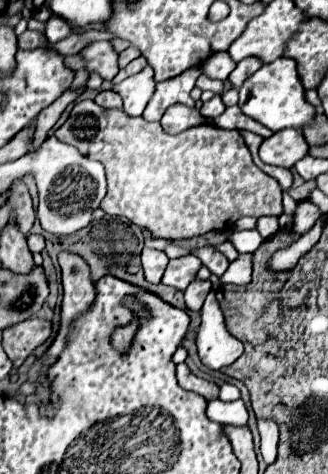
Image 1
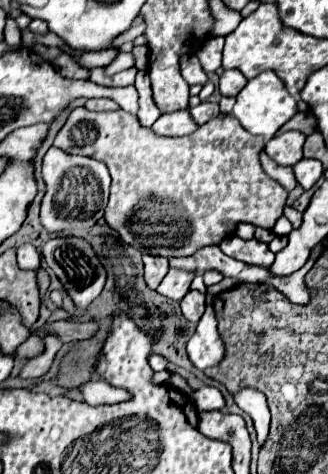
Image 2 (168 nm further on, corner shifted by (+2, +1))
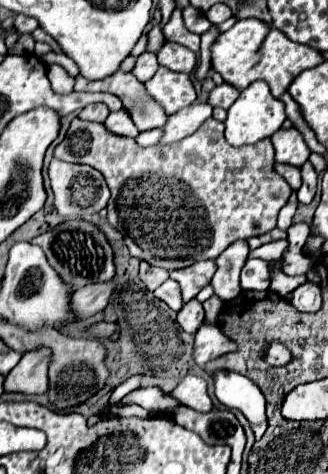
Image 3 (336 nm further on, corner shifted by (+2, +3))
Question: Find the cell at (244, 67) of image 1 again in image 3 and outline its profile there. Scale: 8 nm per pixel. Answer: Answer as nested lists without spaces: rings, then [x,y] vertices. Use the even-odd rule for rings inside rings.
[[[224,81],[222,85],[218,85],[218,87],[212,89],[212,93],[208,97],[208,103],[212,107],[224,107],[224,109],[228,109],[236,101],[238,95],[240,95],[240,89],[236,89],[234,85],[230,85],[230,83]]]

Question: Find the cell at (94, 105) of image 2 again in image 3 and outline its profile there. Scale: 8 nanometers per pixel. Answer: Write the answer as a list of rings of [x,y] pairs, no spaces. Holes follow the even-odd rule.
[[[92,103],[88,107],[84,107],[78,117],[80,119],[86,119],[86,121],[98,121],[98,123],[104,123],[104,119],[108,117],[108,107],[104,107],[104,103]]]

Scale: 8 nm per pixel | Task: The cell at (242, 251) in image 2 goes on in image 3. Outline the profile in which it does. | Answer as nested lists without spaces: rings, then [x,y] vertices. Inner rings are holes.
[[[248,259],[246,265],[242,267],[242,279],[240,279],[242,289],[256,289],[256,291],[266,291],[270,287],[270,277],[268,277],[268,263],[262,259]]]

